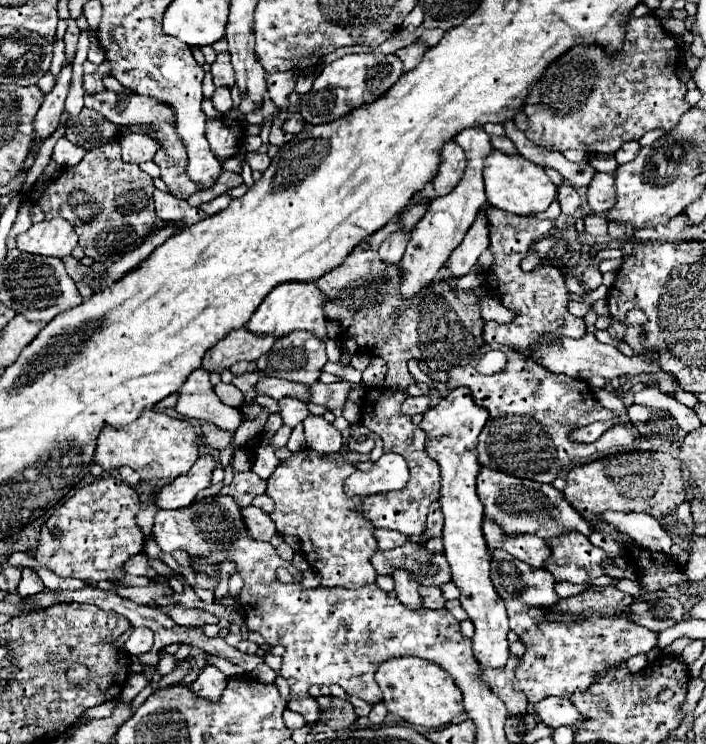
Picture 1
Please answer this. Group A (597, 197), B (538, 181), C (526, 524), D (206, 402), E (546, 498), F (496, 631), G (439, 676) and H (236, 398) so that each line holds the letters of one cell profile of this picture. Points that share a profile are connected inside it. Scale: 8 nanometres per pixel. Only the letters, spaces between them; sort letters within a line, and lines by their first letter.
A
B
C E
D
F
G
H

